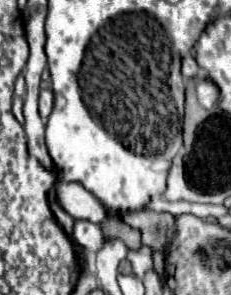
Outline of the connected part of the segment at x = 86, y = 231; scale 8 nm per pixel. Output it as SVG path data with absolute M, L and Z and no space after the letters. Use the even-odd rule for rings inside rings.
M77 220L75 222L75 230L73 230L73 238L85 248L85 252L89 254L97 254L105 242L105 236L101 232L99 224L87 222L87 220Z

